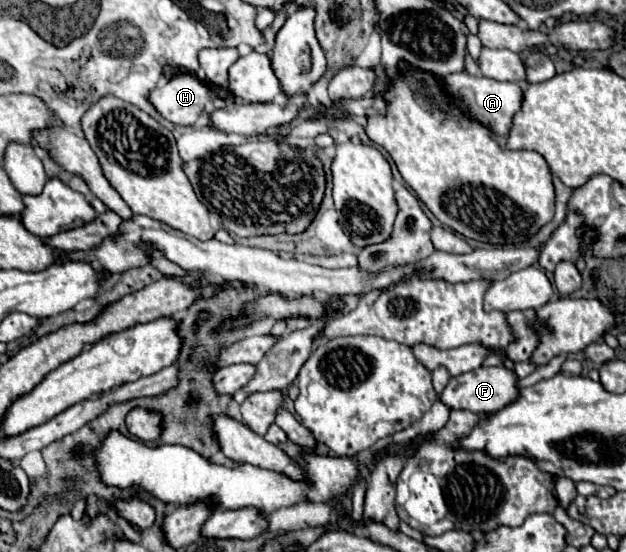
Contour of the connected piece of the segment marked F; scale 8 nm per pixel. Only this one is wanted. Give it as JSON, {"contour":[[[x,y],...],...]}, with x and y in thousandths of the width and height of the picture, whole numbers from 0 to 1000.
{"contour":[[[767,665],[760,672],[722,683],[716,701],[703,716],[703,723],[719,741],[748,741],[754,748],[792,748],[792,745],[805,741],[805,734],[815,734],[818,726],[824,726],[824,719],[831,719],[827,690],[831,690],[831,683],[818,668]]]}

